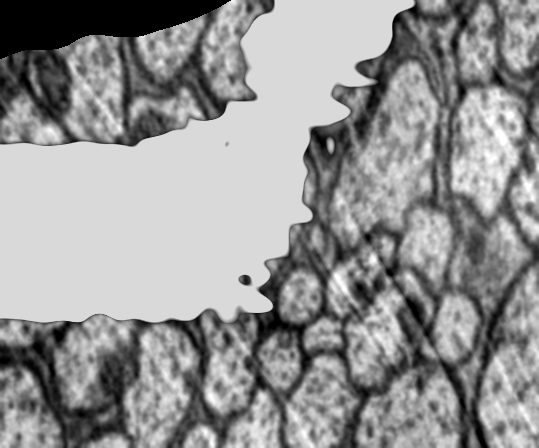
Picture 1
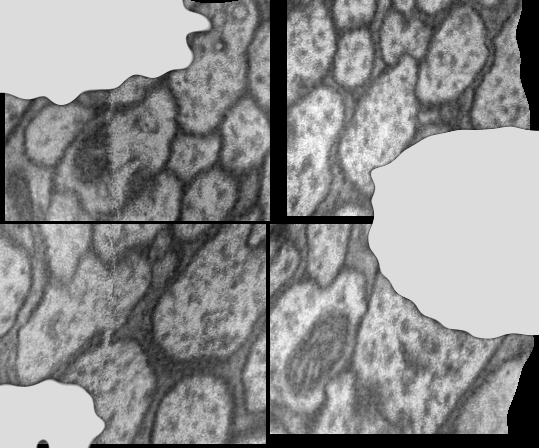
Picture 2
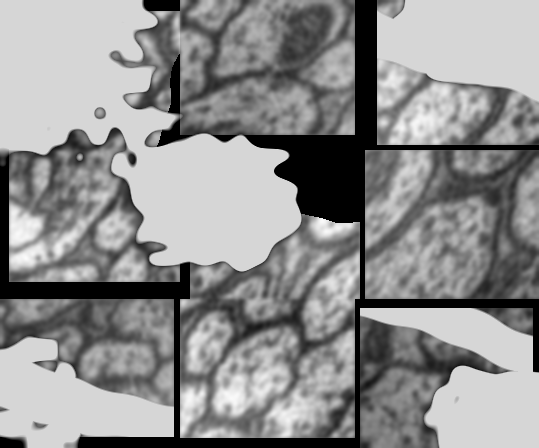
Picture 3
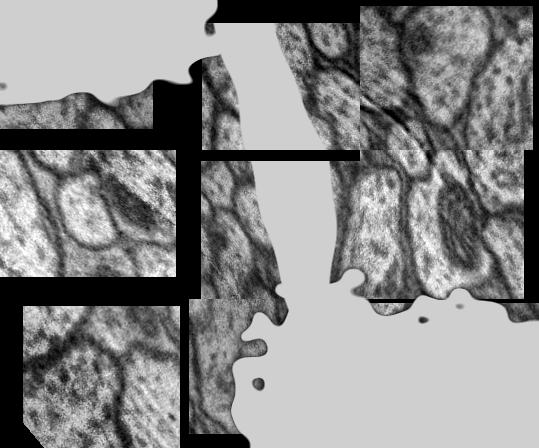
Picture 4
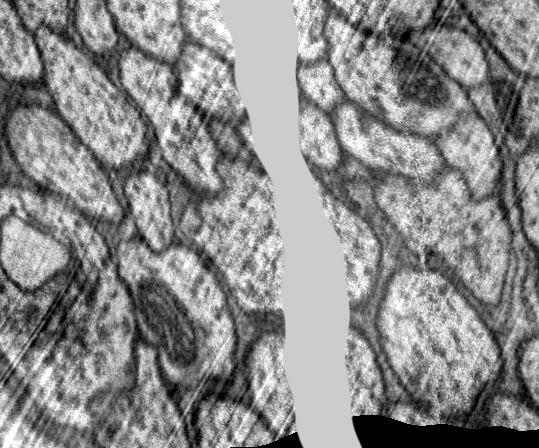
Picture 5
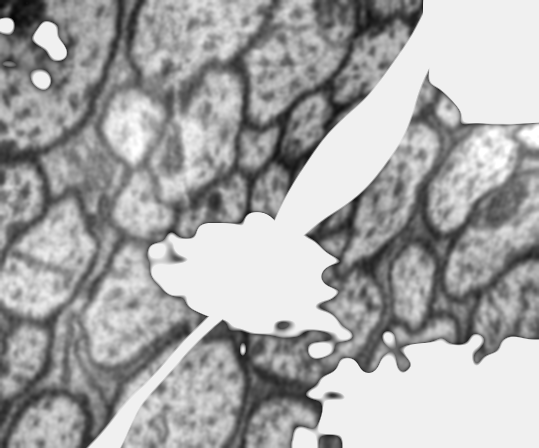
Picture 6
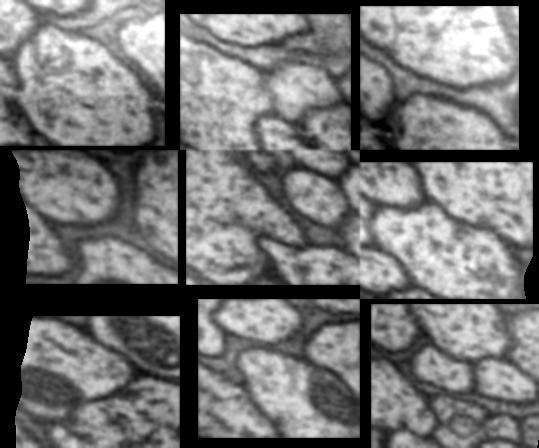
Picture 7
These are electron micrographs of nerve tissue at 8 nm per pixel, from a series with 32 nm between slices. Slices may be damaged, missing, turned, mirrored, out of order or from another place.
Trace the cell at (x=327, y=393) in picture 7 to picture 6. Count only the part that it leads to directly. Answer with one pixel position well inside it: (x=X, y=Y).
(x=508, y=224)

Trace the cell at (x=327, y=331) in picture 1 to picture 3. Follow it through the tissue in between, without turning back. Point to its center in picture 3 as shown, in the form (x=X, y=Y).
(x=210, y=9)

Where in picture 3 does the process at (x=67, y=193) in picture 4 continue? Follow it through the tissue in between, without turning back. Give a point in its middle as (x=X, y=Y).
(x=337, y=67)

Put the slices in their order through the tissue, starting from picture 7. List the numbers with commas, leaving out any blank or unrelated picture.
7, 6, 1, 4, 2, 5, 3

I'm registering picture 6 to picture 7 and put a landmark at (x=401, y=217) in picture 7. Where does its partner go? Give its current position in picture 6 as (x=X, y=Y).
(x=256, y=92)

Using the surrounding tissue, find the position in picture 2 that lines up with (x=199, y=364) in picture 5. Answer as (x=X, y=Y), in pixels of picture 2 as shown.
(x=282, y=395)

